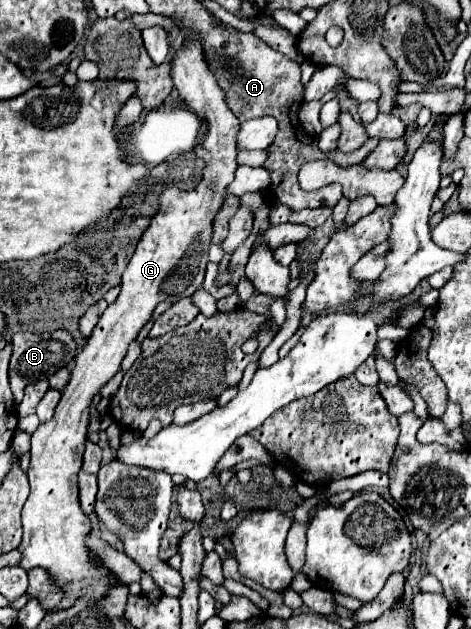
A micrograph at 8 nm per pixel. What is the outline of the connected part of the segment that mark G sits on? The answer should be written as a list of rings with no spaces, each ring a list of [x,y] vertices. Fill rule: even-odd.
[[[181,44],[179,48],[171,50],[171,78],[189,110],[199,114],[209,124],[205,140],[195,146],[195,154],[205,160],[203,180],[191,192],[183,192],[179,188],[175,190],[175,186],[165,188],[161,196],[161,208],[151,220],[147,232],[143,232],[137,250],[123,272],[121,294],[113,304],[107,306],[93,334],[87,338],[87,344],[75,358],[71,380],[63,390],[53,420],[39,424],[31,436],[31,466],[27,472],[31,492],[21,512],[21,566],[25,570],[35,566],[45,568],[49,576],[65,588],[65,594],[73,594],[75,598],[103,598],[107,594],[107,586],[111,586],[115,580],[105,566],[95,564],[95,560],[89,556],[89,548],[83,544],[83,538],[91,530],[91,522],[79,506],[77,472],[83,462],[91,400],[119,372],[129,344],[149,322],[155,306],[163,300],[177,302],[201,288],[209,260],[213,218],[229,194],[227,188],[233,182],[233,170],[237,168],[235,132],[239,132],[239,120],[227,108],[223,90],[219,84],[215,84],[215,76],[211,76],[211,70],[207,70],[207,60],[203,60],[203,52],[199,52],[195,44]]]

